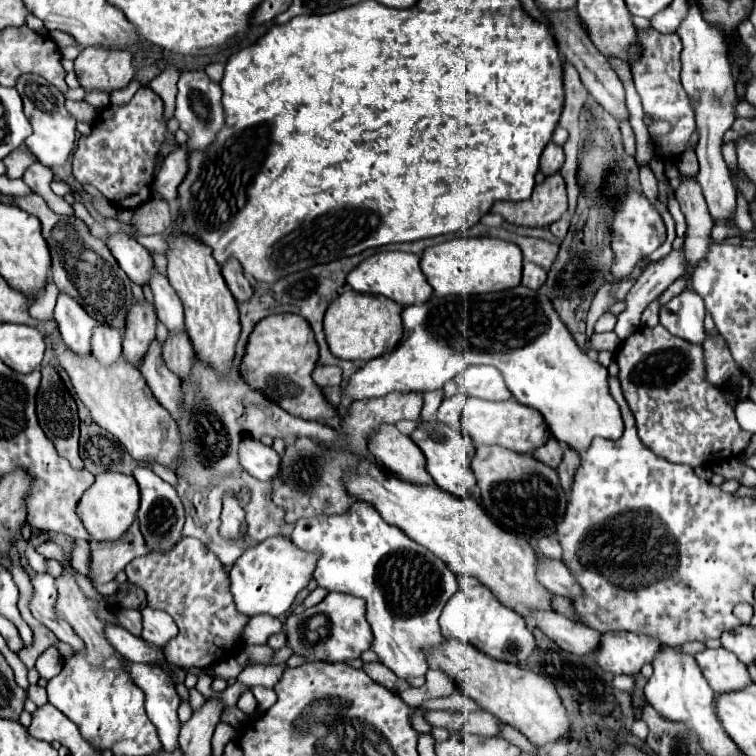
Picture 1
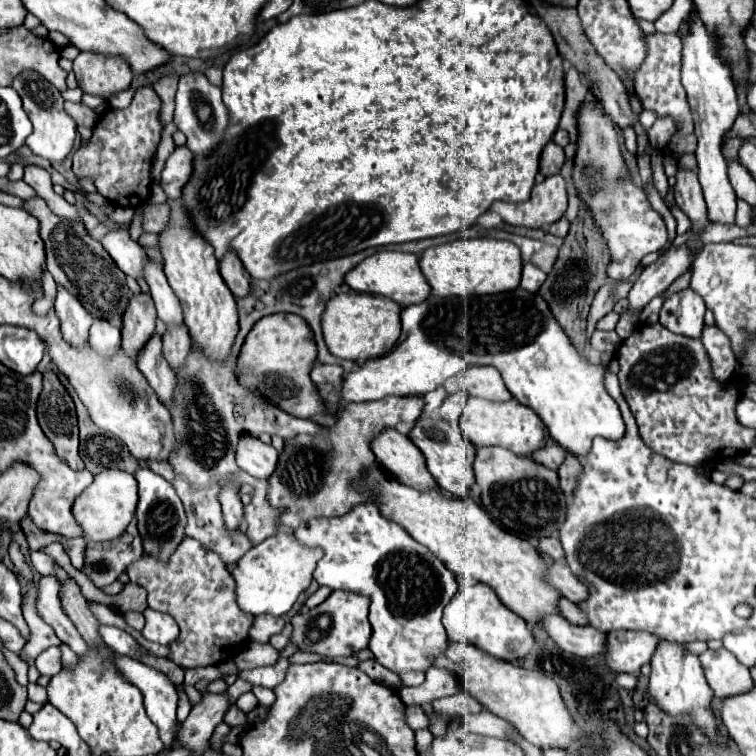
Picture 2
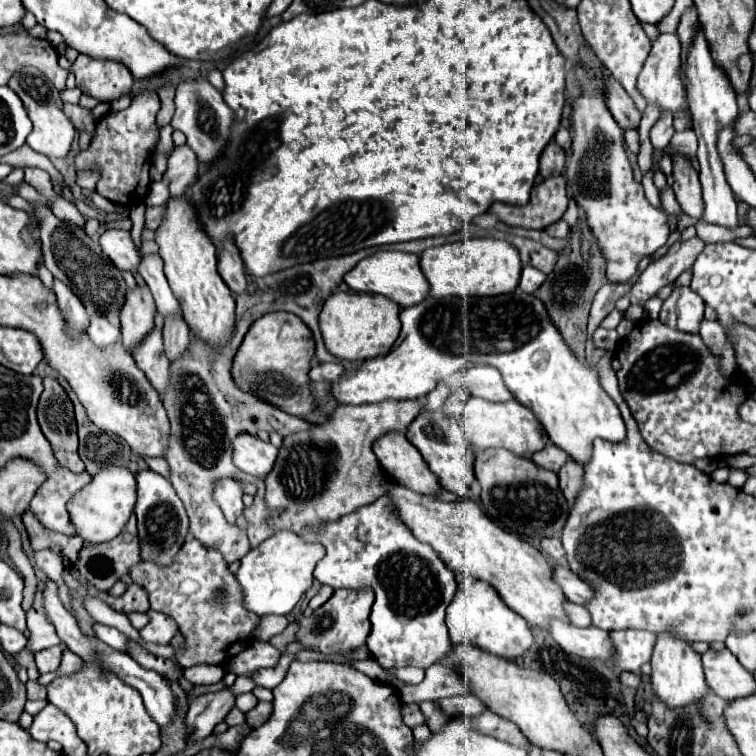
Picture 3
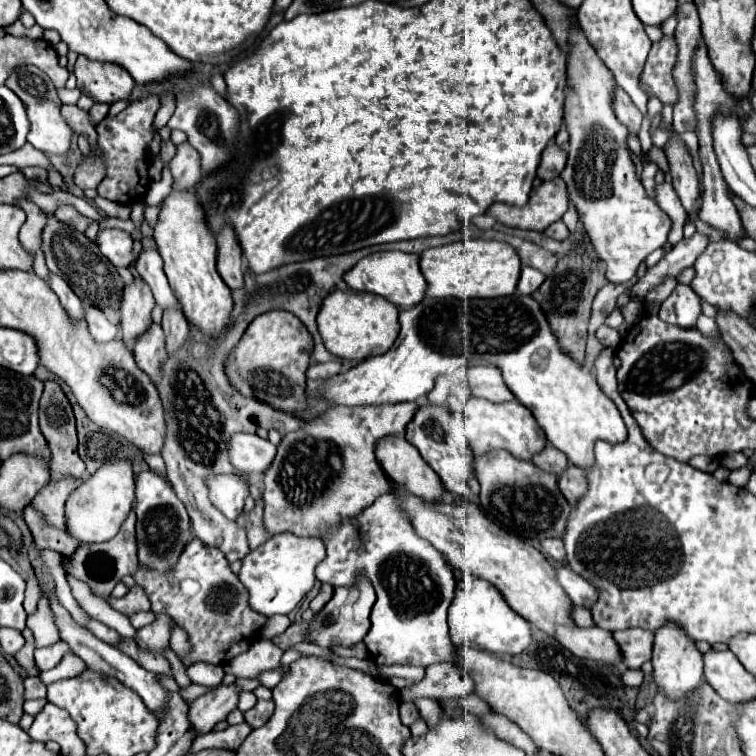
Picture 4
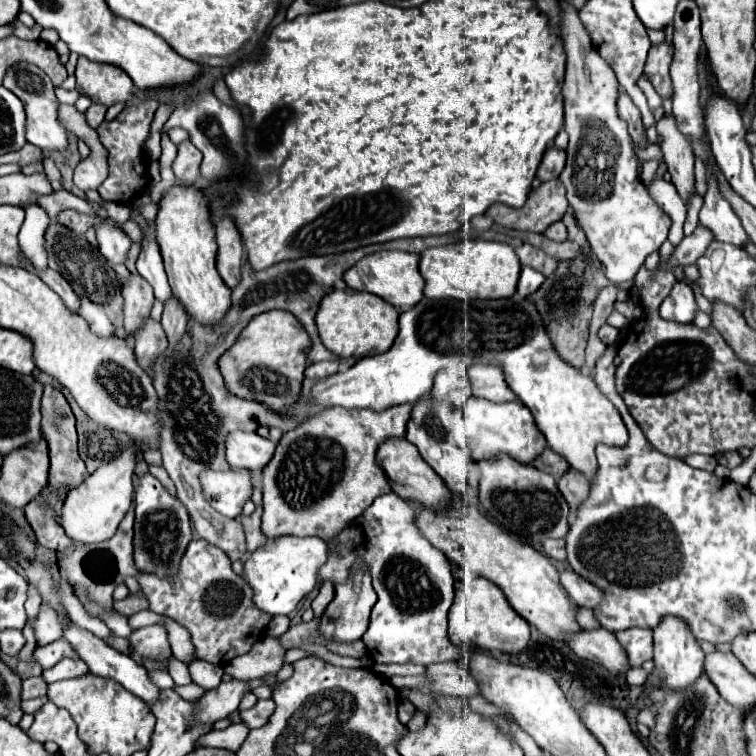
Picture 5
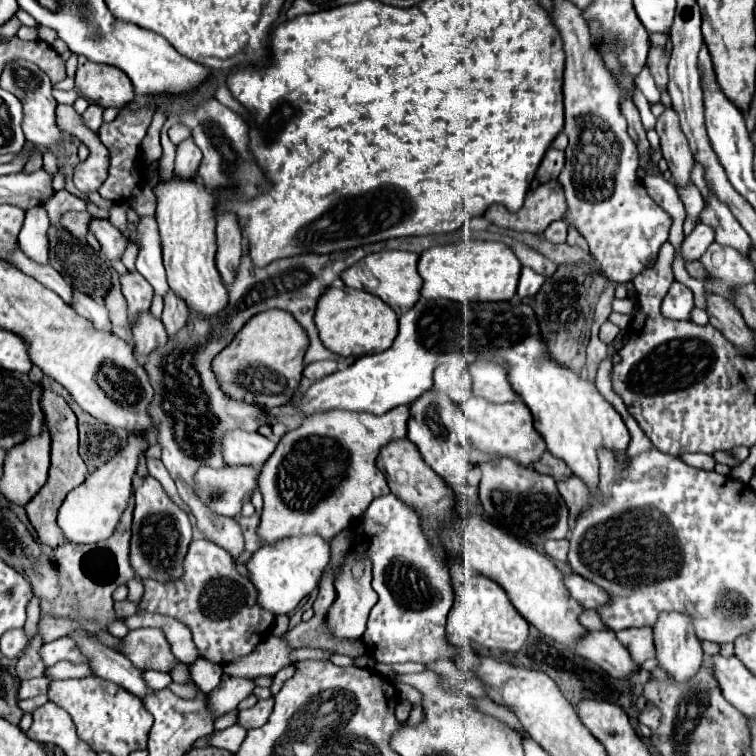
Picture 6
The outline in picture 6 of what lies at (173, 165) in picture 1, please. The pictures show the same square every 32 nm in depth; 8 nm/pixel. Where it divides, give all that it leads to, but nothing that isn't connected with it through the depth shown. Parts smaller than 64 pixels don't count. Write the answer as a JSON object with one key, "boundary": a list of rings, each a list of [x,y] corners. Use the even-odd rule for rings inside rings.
{"boundary":[[[192,138],[180,142],[176,146],[176,162],[174,162],[174,170],[176,174],[180,174],[182,178],[194,178],[198,172],[202,160],[202,152],[200,148],[194,144]]]}

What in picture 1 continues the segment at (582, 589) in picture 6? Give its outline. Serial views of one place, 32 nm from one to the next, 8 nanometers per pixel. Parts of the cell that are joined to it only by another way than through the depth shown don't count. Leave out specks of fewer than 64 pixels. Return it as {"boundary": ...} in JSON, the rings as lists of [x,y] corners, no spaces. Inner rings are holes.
{"boundary":[[[542,558],[540,566],[538,566],[538,576],[540,576],[540,582],[558,596],[566,596],[566,598],[574,600],[576,596],[582,594],[580,584],[574,580],[570,570],[564,568],[564,562],[560,562],[560,560]]]}

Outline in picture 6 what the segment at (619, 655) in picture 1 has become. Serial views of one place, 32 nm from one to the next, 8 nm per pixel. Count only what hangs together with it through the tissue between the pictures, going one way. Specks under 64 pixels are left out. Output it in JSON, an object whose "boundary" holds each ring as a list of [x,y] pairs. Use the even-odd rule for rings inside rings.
{"boundary":[[[650,626],[620,630],[620,632],[616,632],[616,638],[626,644],[628,652],[632,654],[636,664],[642,664],[642,662],[646,662],[646,660],[656,656],[656,648],[654,648],[652,628]]]}

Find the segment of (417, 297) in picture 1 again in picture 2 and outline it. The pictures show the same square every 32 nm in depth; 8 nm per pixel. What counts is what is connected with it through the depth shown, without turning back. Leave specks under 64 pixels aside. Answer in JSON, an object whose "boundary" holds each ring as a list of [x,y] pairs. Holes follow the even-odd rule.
{"boundary":[[[390,250],[376,252],[372,256],[364,258],[354,270],[350,270],[344,280],[356,292],[382,294],[382,296],[394,300],[396,304],[400,304],[402,308],[424,302],[430,296],[430,284],[426,282],[424,274],[420,272],[418,256],[408,254],[408,252],[390,252]]]}

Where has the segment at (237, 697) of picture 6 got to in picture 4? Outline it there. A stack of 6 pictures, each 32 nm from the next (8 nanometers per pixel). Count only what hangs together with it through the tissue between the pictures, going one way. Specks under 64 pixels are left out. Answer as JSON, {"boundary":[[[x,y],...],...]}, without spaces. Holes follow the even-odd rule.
{"boundary":[[[220,684],[218,688],[206,692],[190,704],[190,724],[198,734],[208,734],[216,722],[226,720],[226,716],[238,706],[240,688],[238,684]]]}

